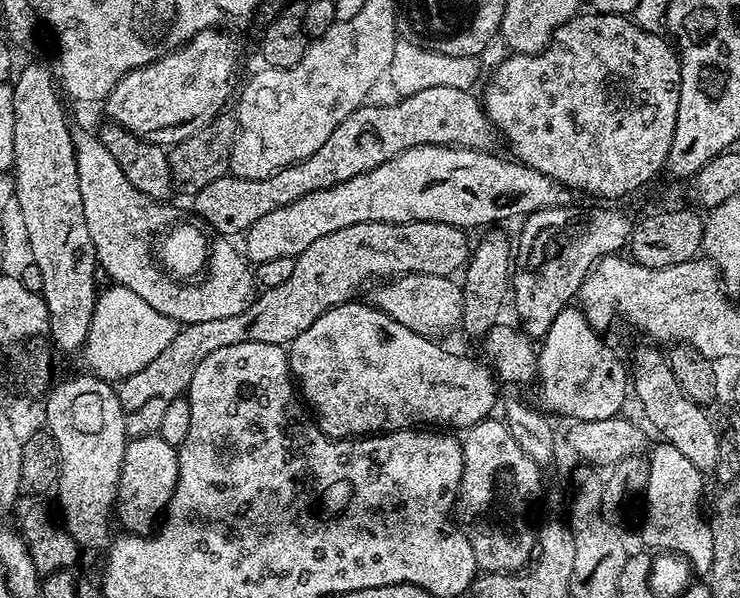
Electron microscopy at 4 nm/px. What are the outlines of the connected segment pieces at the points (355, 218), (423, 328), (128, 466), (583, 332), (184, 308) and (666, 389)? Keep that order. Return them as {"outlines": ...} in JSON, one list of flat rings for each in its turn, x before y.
{"outlines":[[[414,146,406,148,390,162,382,162,374,170,366,174,358,174,358,178,350,178,338,186,330,186,314,194,306,194,298,198,290,206,282,206,278,210,270,210,266,218,258,218,254,226,243,233,242,252,253,265,270,262,273,258,293,258,299,256,310,242,322,238,325,234,334,234,334,230,342,230,355,224,370,222,386,222,387,224,453,224,455,228,473,230,485,226,496,226,499,220,512,220,528,216,543,208,559,208,569,203,569,189,557,180,546,178,546,174,538,174,538,170,526,167,515,159,503,160,500,156,479,148,447,148,446,146]],[[418,274,401,276,385,284,388,284,385,288,373,290,371,303,394,318,394,322,402,322,402,326,418,334,436,338,439,332,448,332,463,321,464,289,453,277]],[[137,436,129,439,122,470,116,487,114,516,124,523,123,531,134,536,147,536,157,531,178,482,178,448,159,436]],[[569,306,558,314,554,326,542,338,536,359,540,396,549,413,569,416,567,419,575,422,610,418,625,411,628,396,630,400,630,372,604,339,592,329,579,307]],[[73,131,74,154,78,166,78,190,82,190,82,210,86,214,86,230,90,230,90,238,94,242,94,250,99,267,109,276,109,281,122,287,129,287,138,294,147,305,152,306,158,314,175,320,180,326,197,324,198,322,215,322,222,318,234,318,251,306,254,299,254,272,249,261,242,255,239,247,231,248,229,241,216,238,212,244,212,257,208,260,208,268,212,272,220,272,220,288,208,288,208,276,204,272,196,272,196,264,207,258,208,252,200,248,196,240,188,244,188,252,164,252,164,239,171,228,180,224,180,212,171,208,171,203,152,200,140,193,126,180,121,167,114,162,113,155,100,141,99,135,88,132]],[[643,343,632,352,635,399,636,396,640,399,640,408,644,411,645,418,664,435,661,437,667,443,673,444,690,458,700,474,711,473,718,462,721,433,716,433,715,426,708,421,708,416,704,413,707,411,682,390,678,378,674,378,674,370,670,370,667,355,655,343]]]}

